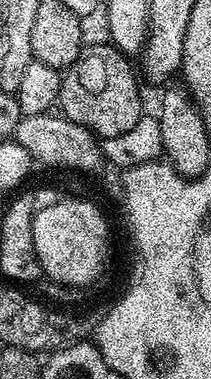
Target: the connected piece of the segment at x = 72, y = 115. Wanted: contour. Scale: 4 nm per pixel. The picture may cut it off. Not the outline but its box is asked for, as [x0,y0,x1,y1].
[58,43,146,140]

